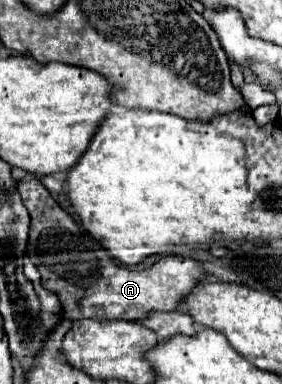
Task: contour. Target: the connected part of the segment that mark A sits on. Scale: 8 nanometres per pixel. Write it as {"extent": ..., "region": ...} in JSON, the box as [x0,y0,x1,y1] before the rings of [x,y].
{"extent":[43,256,205,320],"region":[[[163,256],[151,268],[129,270],[125,266],[115,266],[113,276],[97,274],[95,282],[87,288],[75,286],[65,278],[47,274],[43,278],[43,286],[57,294],[63,314],[67,320],[139,320],[139,316],[147,316],[147,312],[169,312],[181,304],[185,292],[189,292],[199,280],[205,278],[205,272],[197,260],[181,258],[181,256]]]}

